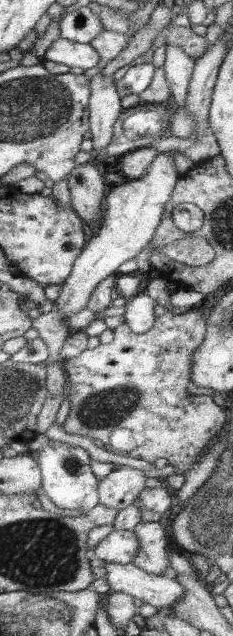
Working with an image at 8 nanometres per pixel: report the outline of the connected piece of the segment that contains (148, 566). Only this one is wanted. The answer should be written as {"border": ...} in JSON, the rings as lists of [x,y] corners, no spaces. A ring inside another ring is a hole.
{"border":[[[151,521],[141,523],[135,528],[141,540],[141,547],[134,562],[147,573],[164,575],[170,568],[169,531],[159,523]]]}

